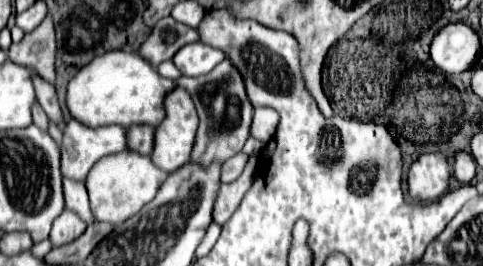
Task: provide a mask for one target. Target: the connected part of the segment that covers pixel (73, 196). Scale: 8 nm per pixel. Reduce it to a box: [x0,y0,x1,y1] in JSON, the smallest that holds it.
[62,177,94,223]

